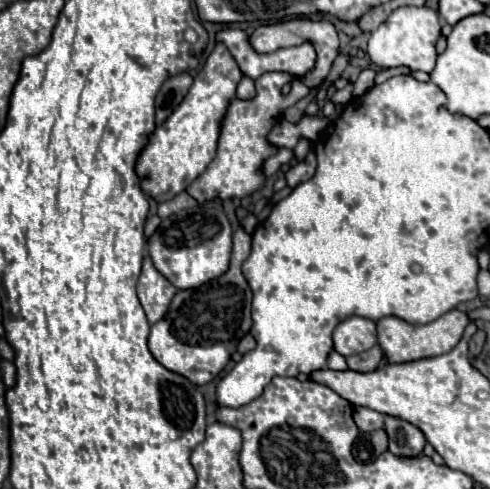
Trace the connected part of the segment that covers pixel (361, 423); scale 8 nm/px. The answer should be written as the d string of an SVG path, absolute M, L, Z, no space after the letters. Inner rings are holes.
M356 408L354 410L354 420L356 420L356 426L362 432L372 432L372 430L378 430L378 428L384 426L384 416L370 410L370 408Z

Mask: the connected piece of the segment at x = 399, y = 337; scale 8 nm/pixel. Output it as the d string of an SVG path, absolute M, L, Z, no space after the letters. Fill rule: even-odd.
M450 310L450 312L442 314L440 318L436 318L434 322L418 324L418 326L408 324L408 322L396 318L396 316L386 316L386 318L376 322L376 326L378 326L378 342L380 342L388 362L392 362L392 364L410 362L410 360L418 360L418 358L440 356L440 354L450 352L458 344L460 336L462 336L462 332L464 332L464 328L468 324L470 324L468 314L460 312L460 310Z

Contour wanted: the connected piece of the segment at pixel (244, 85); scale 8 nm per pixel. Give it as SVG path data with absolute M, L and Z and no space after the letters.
M244 76L236 88L236 96L238 98L252 98L254 96L254 80Z

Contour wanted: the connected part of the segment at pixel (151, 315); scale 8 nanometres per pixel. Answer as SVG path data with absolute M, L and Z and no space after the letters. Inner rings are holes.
M144 254L142 274L138 278L138 298L140 298L140 304L142 304L150 324L158 322L164 316L174 294L176 294L176 286L172 282L168 282L154 268L152 258L148 254Z

